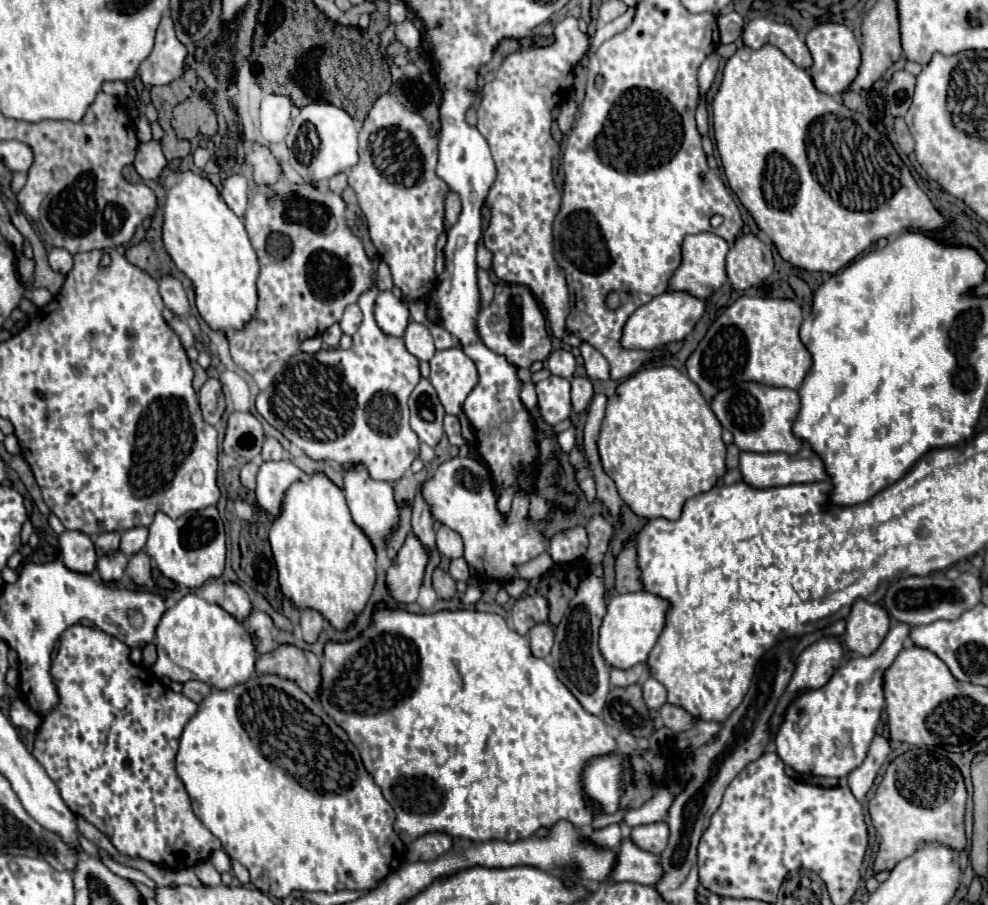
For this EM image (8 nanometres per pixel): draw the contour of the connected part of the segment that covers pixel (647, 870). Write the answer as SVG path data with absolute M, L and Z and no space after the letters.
M630 837L622 839L618 849L618 867L614 867L614 875L610 875L608 883L618 881L634 881L640 885L654 885L662 875L660 857L654 853L642 851L634 845Z

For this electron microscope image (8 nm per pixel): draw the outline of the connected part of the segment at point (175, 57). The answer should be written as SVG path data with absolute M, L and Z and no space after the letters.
M164 15L156 31L154 49L140 65L144 85L168 85L178 79L184 73L184 59L186 47L176 39L170 15Z

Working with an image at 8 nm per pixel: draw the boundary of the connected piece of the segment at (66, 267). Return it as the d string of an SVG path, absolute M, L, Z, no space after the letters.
M52 249L48 253L48 263L50 263L50 267L54 271L58 271L62 275L66 275L72 269L72 265L74 265L72 263L72 255L66 249Z

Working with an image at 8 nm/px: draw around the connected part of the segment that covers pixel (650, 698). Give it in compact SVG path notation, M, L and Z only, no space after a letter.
M648 677L642 689L644 689L644 701L650 709L660 709L666 703L666 687L658 683L654 677Z

